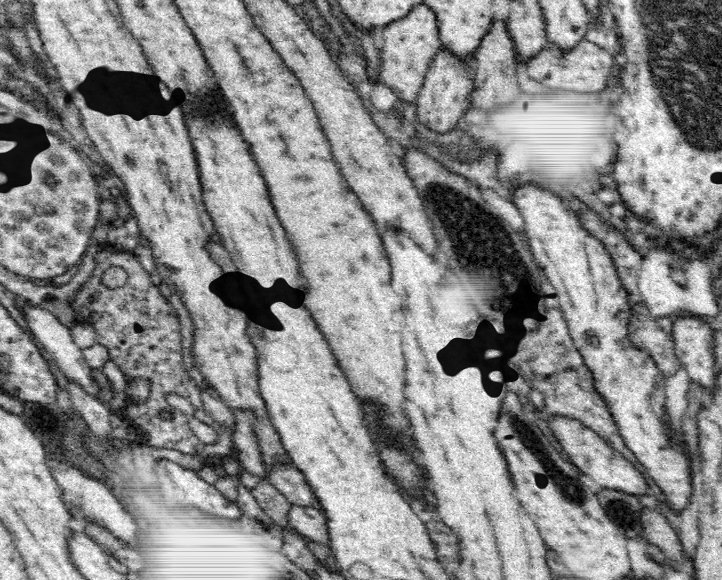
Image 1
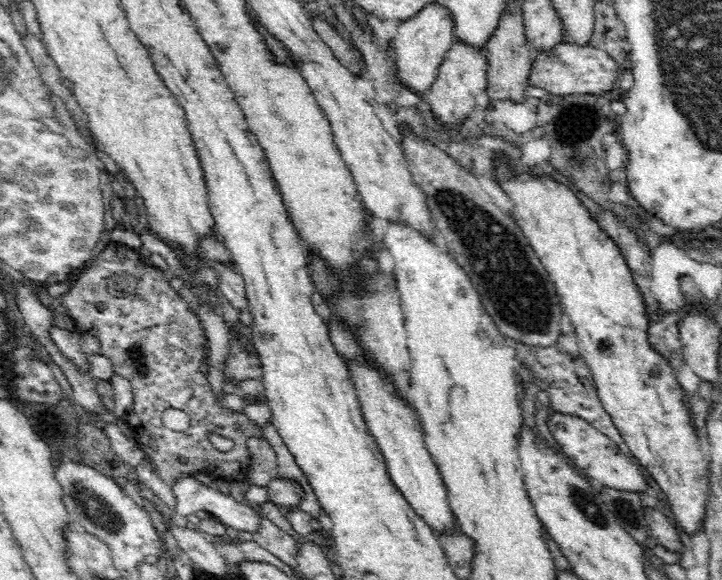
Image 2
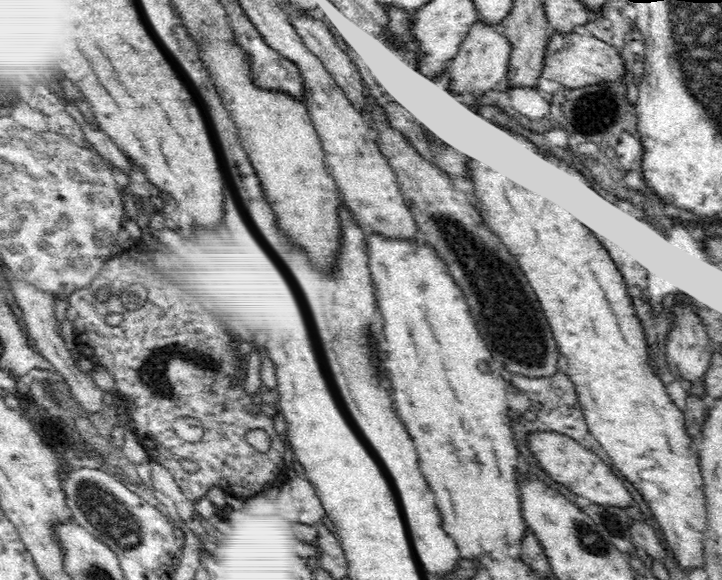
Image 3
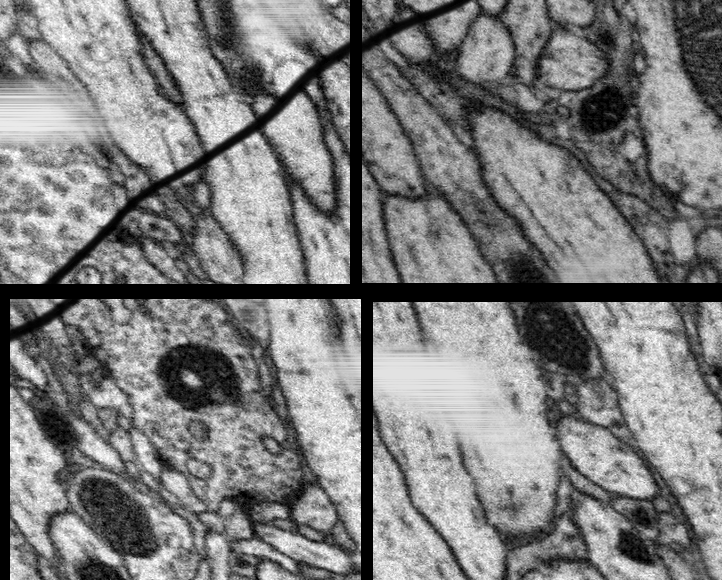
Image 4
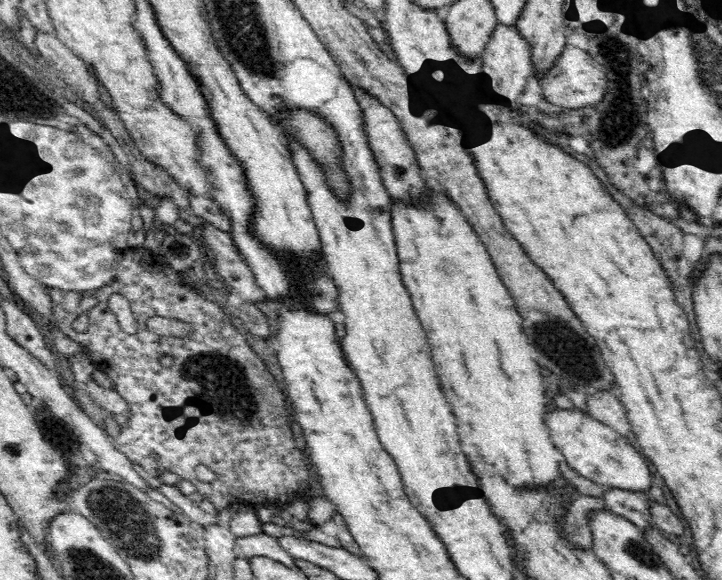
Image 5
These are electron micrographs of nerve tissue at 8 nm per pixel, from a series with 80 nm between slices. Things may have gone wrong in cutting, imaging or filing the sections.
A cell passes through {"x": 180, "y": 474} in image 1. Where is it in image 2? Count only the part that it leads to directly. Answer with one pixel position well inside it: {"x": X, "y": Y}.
{"x": 193, "y": 498}

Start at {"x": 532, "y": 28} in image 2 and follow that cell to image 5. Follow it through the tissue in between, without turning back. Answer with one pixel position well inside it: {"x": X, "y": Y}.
{"x": 584, "y": 10}

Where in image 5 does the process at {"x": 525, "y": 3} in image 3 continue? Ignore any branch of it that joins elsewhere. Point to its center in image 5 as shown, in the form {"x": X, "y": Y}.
{"x": 541, "y": 23}

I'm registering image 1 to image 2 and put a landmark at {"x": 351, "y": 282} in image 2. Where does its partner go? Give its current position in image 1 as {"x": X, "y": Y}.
{"x": 351, "y": 282}

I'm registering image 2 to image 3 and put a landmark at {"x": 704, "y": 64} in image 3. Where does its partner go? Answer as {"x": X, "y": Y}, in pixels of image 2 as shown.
{"x": 698, "y": 75}

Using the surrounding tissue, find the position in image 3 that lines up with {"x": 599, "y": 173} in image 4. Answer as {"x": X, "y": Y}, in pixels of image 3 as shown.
{"x": 607, "y": 178}

